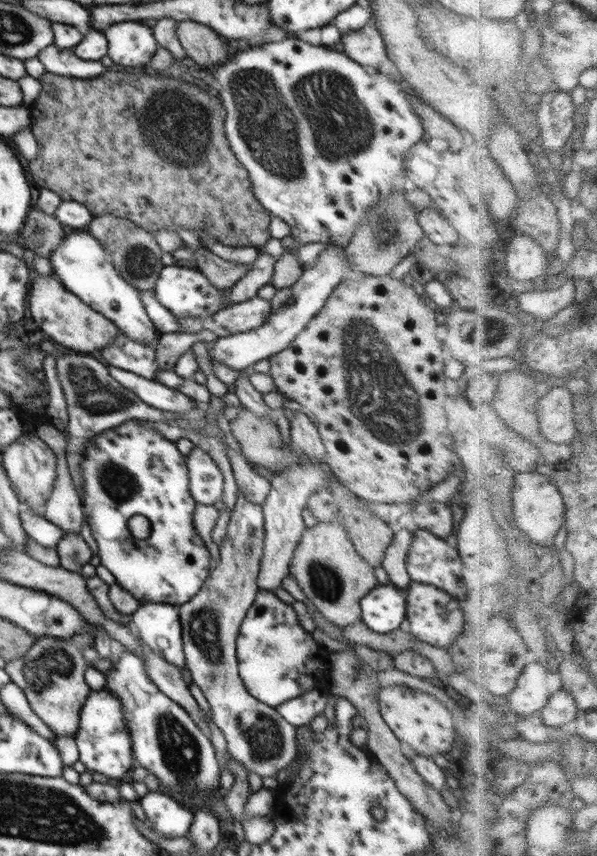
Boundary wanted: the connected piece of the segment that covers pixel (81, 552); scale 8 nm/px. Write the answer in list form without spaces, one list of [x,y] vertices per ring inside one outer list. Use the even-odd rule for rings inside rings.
[[[66,532],[55,549],[60,558],[60,566],[73,573],[80,573],[93,556],[90,547],[79,533]]]

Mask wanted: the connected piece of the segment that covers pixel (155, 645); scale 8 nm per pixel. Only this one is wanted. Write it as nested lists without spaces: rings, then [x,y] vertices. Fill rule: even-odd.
[[[140,603],[130,615],[134,631],[156,654],[179,669],[187,662],[182,642],[179,606],[166,603]]]

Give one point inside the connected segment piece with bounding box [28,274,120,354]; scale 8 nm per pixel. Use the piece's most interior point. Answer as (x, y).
(59, 313)

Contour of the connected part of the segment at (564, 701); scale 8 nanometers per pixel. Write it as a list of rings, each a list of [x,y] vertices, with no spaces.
[[[562,688],[551,697],[551,701],[541,714],[544,723],[550,730],[556,731],[577,720],[581,711],[578,699],[574,694]]]

